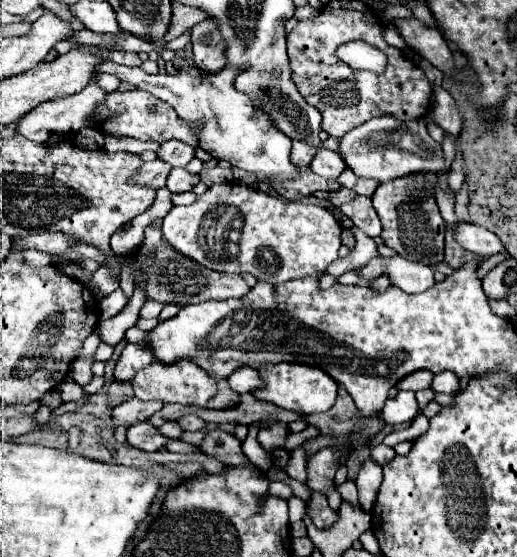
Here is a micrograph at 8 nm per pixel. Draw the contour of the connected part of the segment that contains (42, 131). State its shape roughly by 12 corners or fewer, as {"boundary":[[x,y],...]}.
{"boundary":[[91,78],[81,92],[47,100],[17,130],[33,142],[93,128],[107,92]]}

